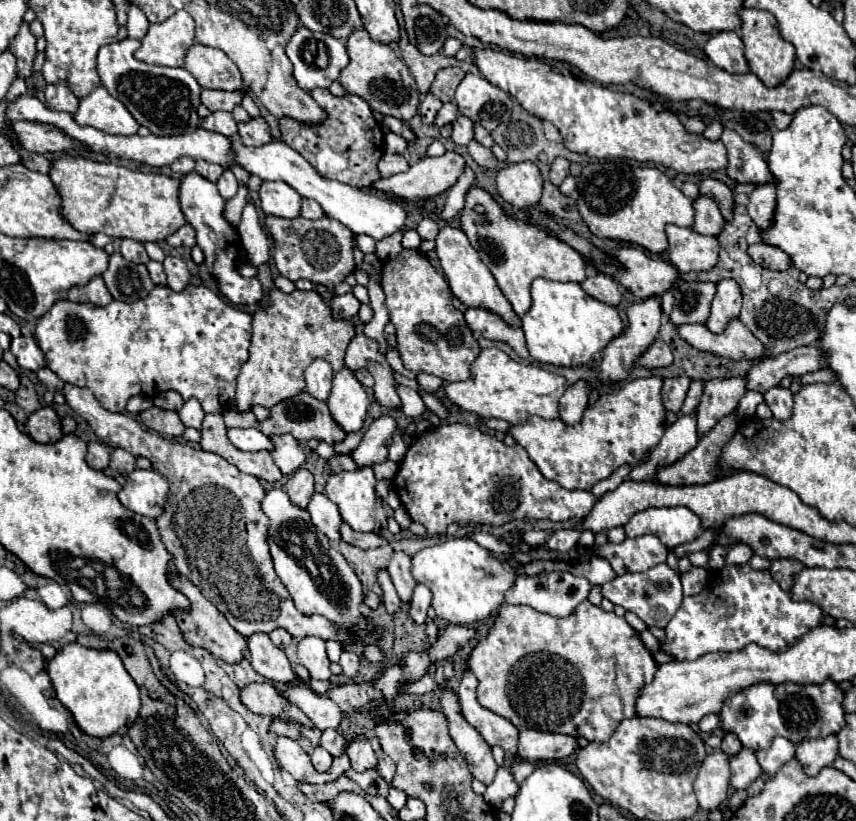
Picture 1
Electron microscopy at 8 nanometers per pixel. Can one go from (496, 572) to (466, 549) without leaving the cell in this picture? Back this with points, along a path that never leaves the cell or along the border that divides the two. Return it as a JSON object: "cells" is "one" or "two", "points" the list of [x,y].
{"cells":"one","points":[[476,550]]}

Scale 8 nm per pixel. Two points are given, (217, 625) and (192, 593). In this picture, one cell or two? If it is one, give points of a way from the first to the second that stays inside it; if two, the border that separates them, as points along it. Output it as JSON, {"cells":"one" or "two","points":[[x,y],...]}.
{"cells":"one","points":[[206,608]]}

